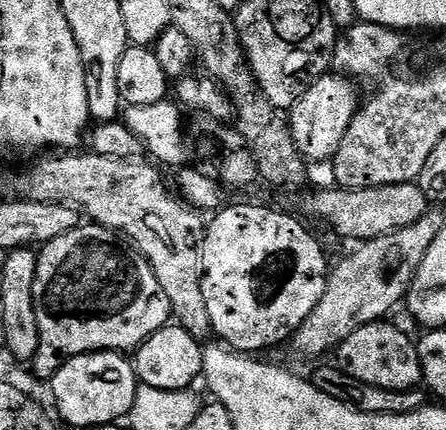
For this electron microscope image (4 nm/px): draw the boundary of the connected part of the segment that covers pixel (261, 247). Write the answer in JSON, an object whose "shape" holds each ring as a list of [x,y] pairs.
{"shape":[[[232,205],[219,210],[215,214],[213,221],[209,220],[206,225],[204,235],[204,267],[200,279],[200,286],[204,292],[206,299],[206,307],[210,311],[210,319],[212,320],[212,328],[215,336],[227,348],[245,355],[260,355],[263,349],[268,349],[271,345],[280,345],[289,340],[298,327],[302,327],[302,323],[306,323],[306,319],[314,311],[314,307],[318,307],[318,303],[322,299],[322,295],[328,286],[328,275],[330,272],[330,260],[324,254],[324,249],[320,246],[320,241],[299,221],[296,217],[291,217],[288,213],[279,213],[276,209],[263,209],[260,205]]]}

